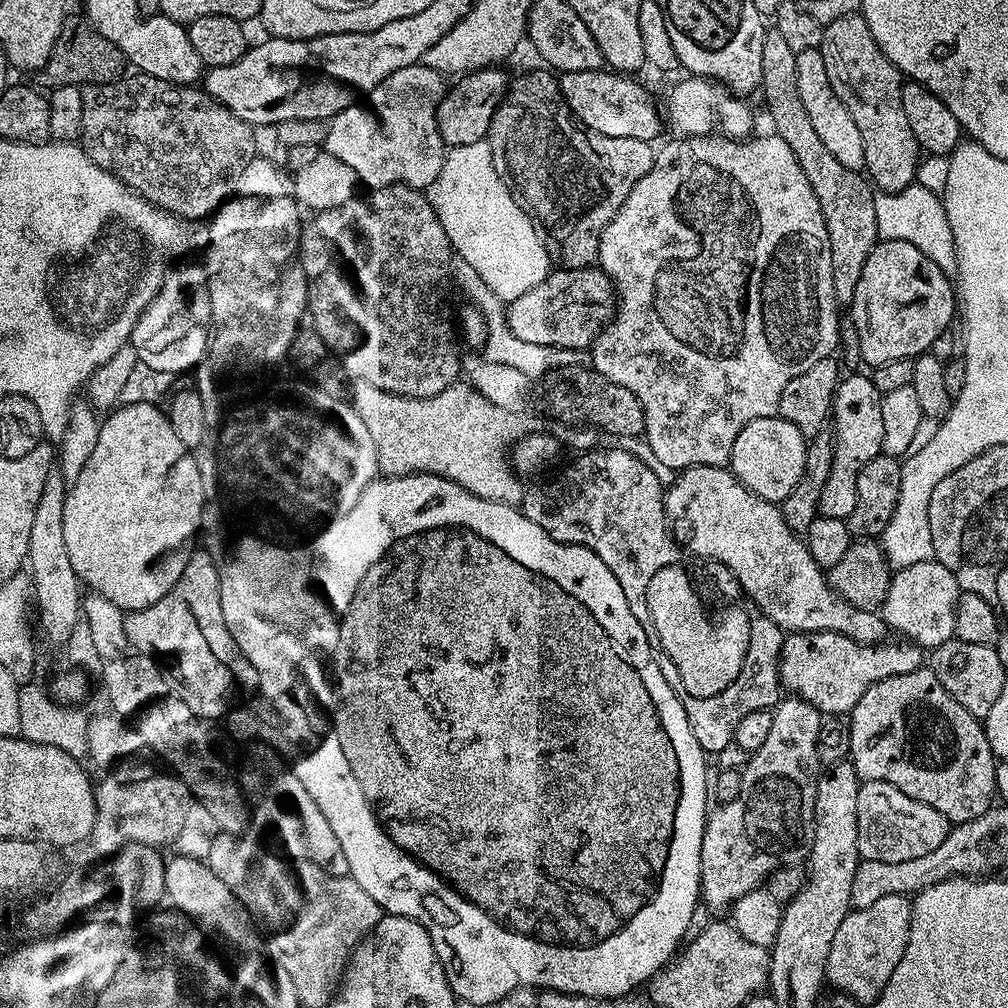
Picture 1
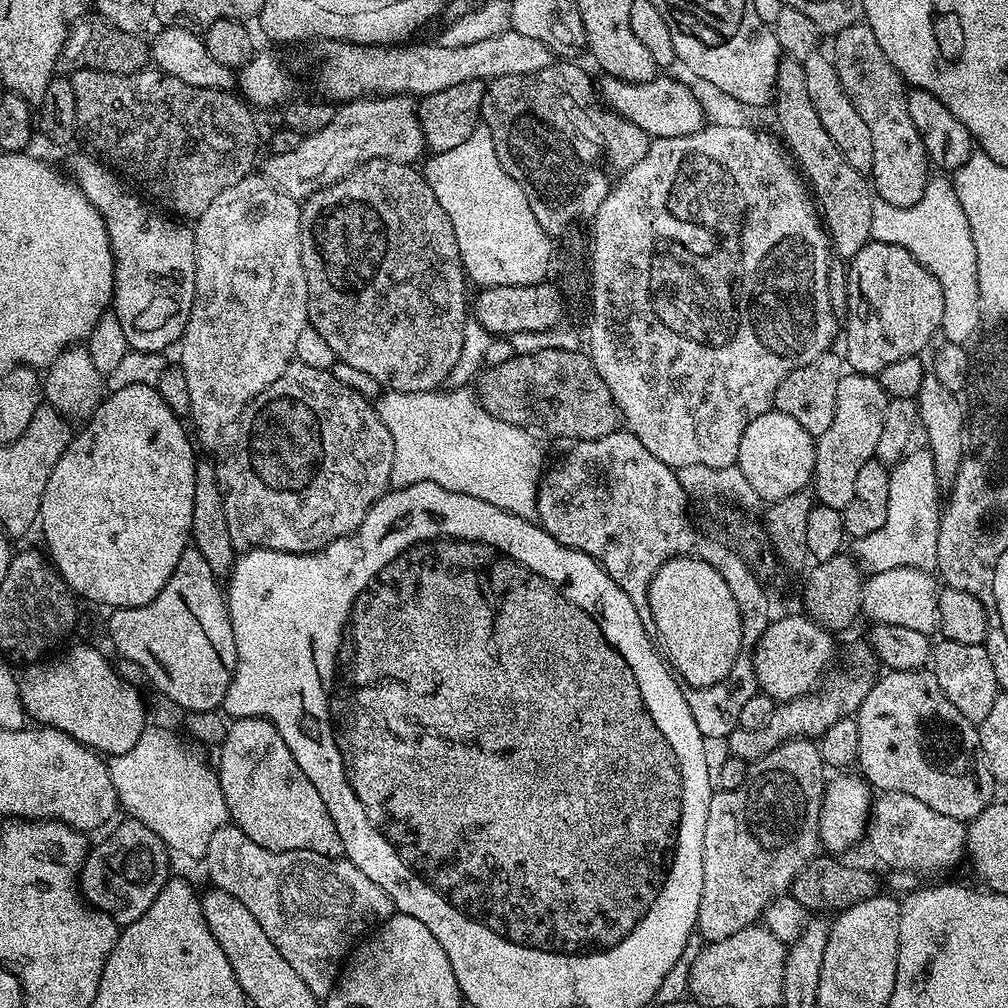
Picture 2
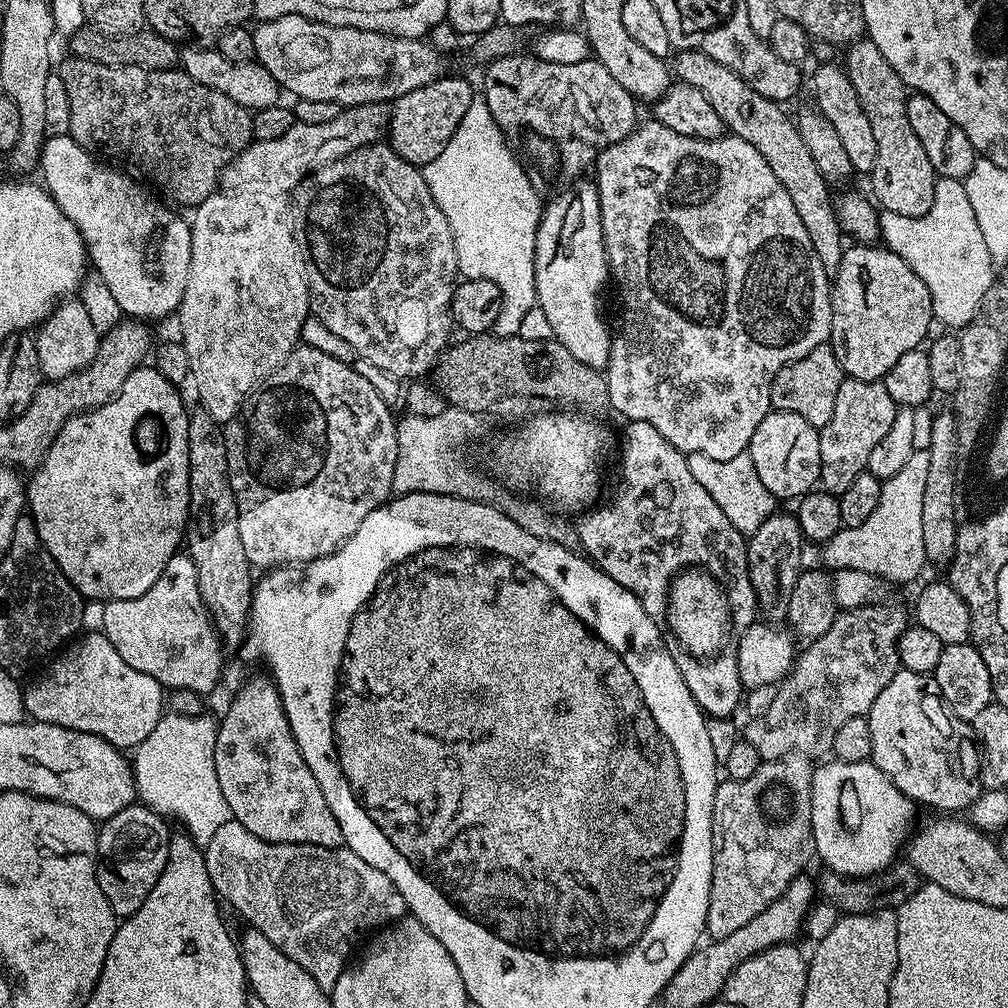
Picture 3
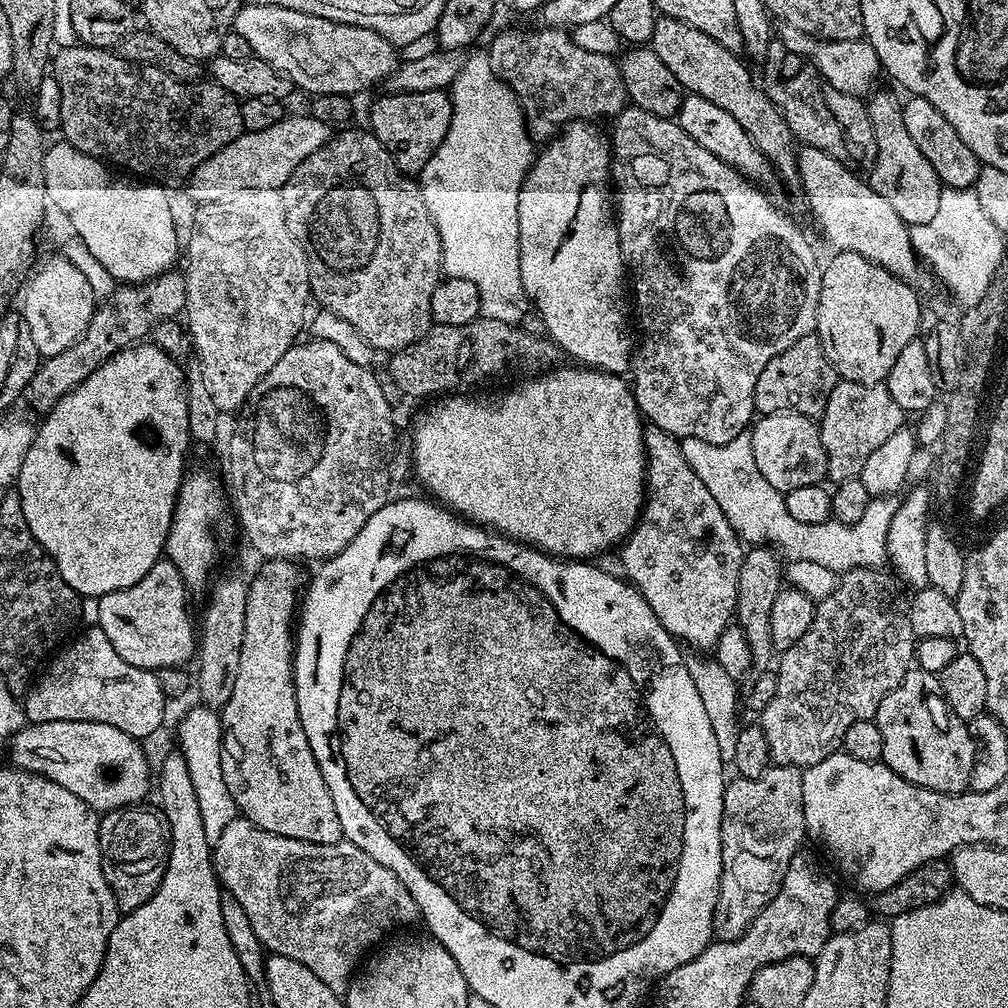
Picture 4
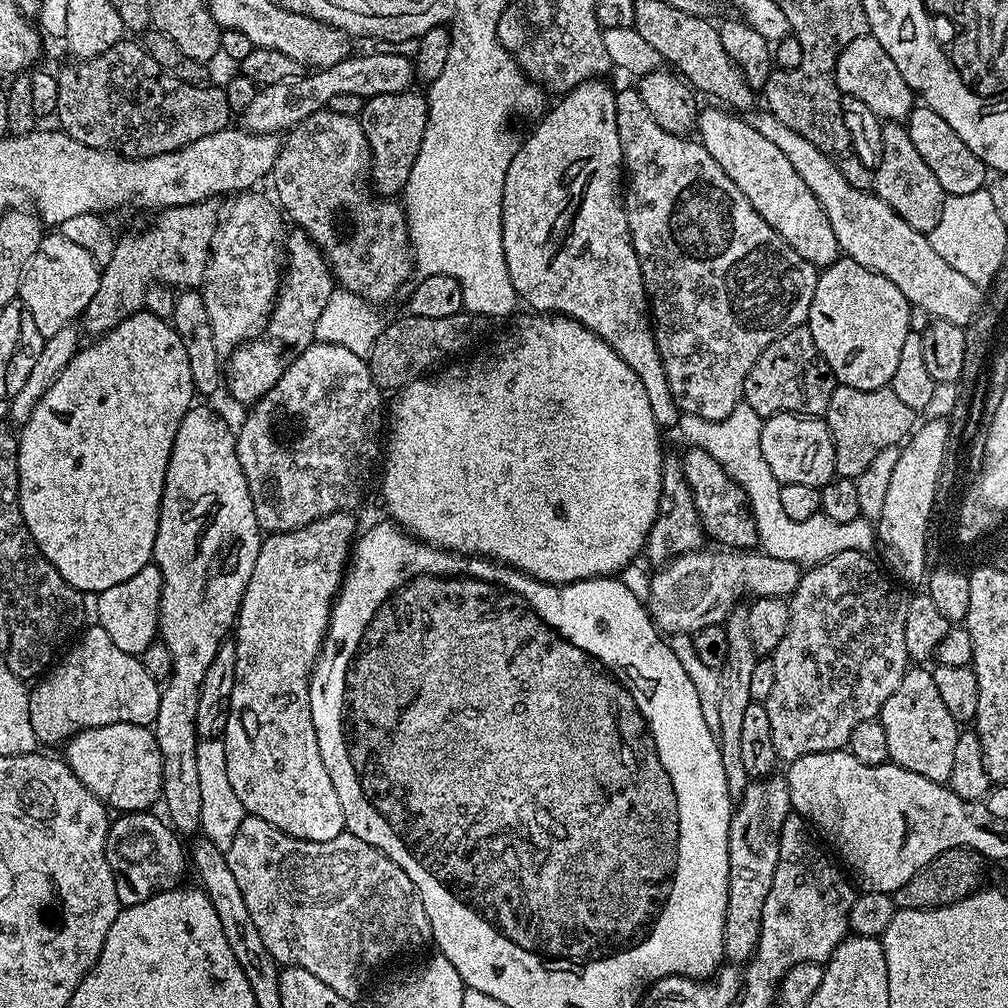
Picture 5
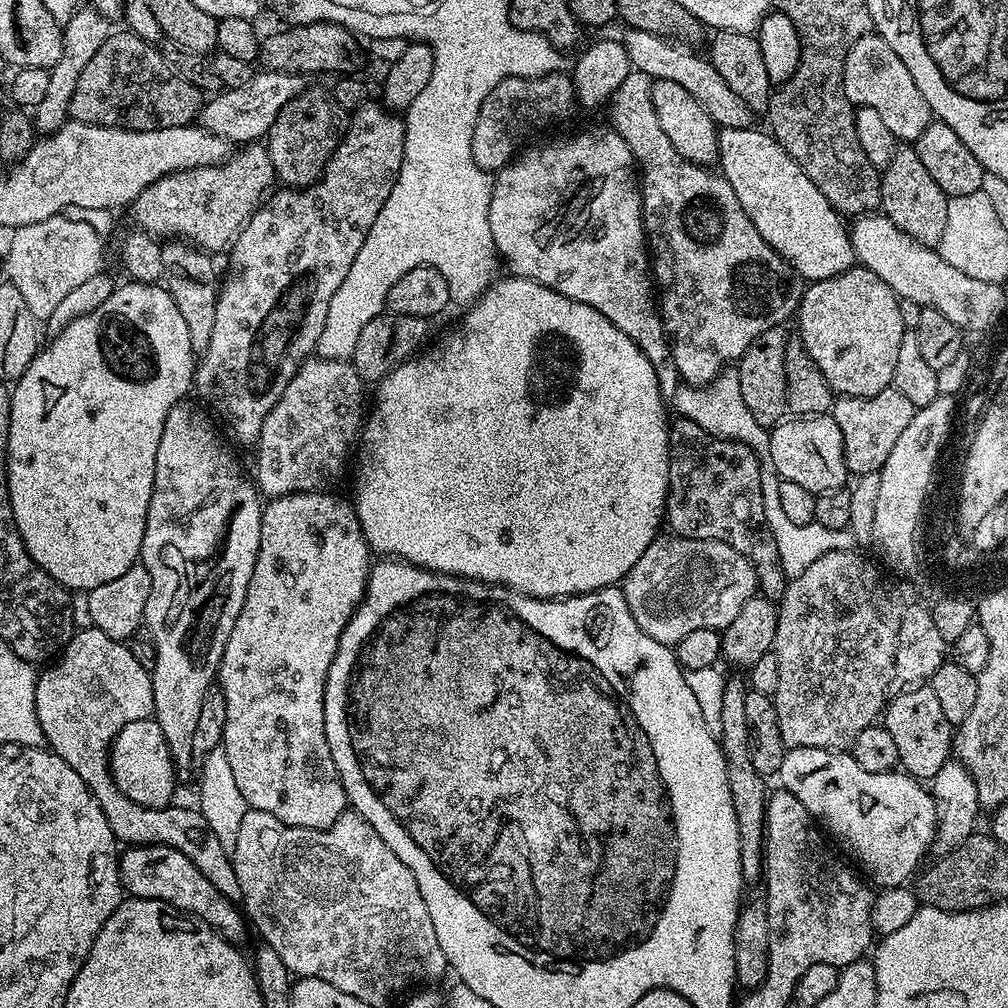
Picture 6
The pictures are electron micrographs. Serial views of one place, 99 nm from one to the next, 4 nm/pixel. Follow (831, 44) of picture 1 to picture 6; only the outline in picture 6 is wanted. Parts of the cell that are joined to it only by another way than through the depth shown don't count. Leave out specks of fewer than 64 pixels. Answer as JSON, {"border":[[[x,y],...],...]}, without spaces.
{"border":[[[897,147],[890,166],[880,174],[880,208],[883,215],[890,218],[912,240],[929,246],[939,245],[942,230],[946,230],[946,210],[950,197],[939,188],[938,182],[926,171],[926,166],[918,159],[915,147]]]}

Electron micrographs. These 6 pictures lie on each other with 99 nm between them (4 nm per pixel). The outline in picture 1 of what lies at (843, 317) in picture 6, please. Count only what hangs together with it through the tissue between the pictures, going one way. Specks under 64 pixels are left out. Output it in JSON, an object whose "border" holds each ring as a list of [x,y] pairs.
{"border":[[[880,240],[874,250],[870,250],[870,258],[866,258],[866,266],[862,266],[862,278],[858,280],[858,290],[854,290],[850,305],[850,315],[858,328],[861,358],[868,366],[925,355],[931,349],[928,347],[951,326],[955,312],[957,315],[958,292],[949,273],[934,266],[918,246],[901,240]]]}

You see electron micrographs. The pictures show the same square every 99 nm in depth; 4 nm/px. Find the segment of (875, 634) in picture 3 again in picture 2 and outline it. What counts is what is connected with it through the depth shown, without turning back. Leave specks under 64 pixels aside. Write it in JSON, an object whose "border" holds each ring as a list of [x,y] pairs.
{"border":[[[867,643],[856,644],[848,652],[844,665],[833,667],[820,681],[820,687],[805,696],[777,703],[774,714],[770,714],[770,722],[758,730],[735,728],[726,737],[727,755],[737,756],[749,762],[764,760],[780,744],[787,740],[801,738],[820,738],[826,730],[844,717],[851,717],[862,706],[866,694],[878,679],[878,661],[875,652]]]}

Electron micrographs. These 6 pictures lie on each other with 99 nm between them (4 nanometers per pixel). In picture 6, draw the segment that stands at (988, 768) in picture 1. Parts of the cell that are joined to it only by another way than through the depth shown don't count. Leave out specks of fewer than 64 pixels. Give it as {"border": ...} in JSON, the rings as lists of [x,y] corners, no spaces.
{"border":[[[912,686],[894,696],[887,701],[882,713],[882,725],[894,738],[899,767],[921,782],[931,782],[942,764],[953,755],[954,726],[946,714],[942,714],[942,706],[930,686]]]}

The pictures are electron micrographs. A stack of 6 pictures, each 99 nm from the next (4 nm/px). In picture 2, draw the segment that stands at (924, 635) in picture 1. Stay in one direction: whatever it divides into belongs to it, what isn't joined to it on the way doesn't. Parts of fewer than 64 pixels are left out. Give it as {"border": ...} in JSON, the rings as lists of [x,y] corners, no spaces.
{"border":[[[899,568],[898,570],[882,570],[881,572],[873,572],[864,581],[864,589],[862,590],[862,598],[860,599],[861,613],[866,617],[869,616],[869,621],[877,624],[889,624],[890,626],[907,626],[910,630],[922,630],[923,632],[932,634],[937,631],[940,619],[938,618],[938,598],[940,593],[938,591],[938,580],[932,572],[923,572],[917,568]]]}

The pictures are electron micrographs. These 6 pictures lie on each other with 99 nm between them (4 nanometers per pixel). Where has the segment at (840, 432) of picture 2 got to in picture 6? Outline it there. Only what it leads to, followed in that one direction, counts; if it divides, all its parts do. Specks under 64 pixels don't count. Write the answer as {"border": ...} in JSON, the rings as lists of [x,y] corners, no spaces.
{"border":[[[891,386],[873,396],[839,397],[830,414],[834,422],[838,422],[838,430],[842,430],[842,446],[849,473],[857,477],[879,472],[916,410],[903,394],[898,394],[898,390]]]}

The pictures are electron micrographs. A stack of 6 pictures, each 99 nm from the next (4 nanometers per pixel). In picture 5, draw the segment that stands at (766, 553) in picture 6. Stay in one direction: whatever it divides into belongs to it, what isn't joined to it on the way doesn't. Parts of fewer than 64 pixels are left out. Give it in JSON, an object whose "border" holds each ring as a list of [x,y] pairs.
{"border":[[[692,446],[687,449],[688,453],[683,453],[682,463],[684,473],[686,474],[686,482],[690,486],[690,494],[694,498],[694,506],[698,510],[698,518],[700,525],[704,528],[705,537],[709,541],[717,540],[717,545],[723,546],[728,550],[752,550],[759,545],[760,538],[756,523],[752,517],[752,510],[748,507],[748,499],[744,497],[744,490],[739,484],[731,480],[726,473],[720,469],[720,464],[714,462],[714,458],[710,458],[710,454],[706,450]]]}

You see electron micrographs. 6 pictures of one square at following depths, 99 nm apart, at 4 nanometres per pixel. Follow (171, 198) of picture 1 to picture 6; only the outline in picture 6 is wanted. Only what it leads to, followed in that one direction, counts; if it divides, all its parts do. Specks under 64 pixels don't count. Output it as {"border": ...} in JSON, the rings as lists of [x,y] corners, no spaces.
{"border":[[[113,31],[108,40],[102,42],[102,50],[98,50],[86,70],[82,70],[82,78],[78,78],[78,86],[74,86],[74,98],[70,98],[69,117],[83,124],[129,128],[135,132],[191,125],[200,115],[202,92],[184,80],[169,61],[167,64],[160,50],[157,45],[138,38],[135,32]]]}

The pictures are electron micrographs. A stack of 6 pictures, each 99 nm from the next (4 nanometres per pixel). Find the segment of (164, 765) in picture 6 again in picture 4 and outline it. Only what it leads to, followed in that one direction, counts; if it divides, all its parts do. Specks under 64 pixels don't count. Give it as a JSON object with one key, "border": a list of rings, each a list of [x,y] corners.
{"border":[[[63,720],[62,722],[42,722],[41,724],[29,723],[27,726],[20,729],[10,741],[10,749],[12,748],[11,763],[17,768],[21,768],[23,772],[33,772],[39,776],[50,778],[54,782],[58,782],[58,786],[66,786],[66,790],[70,790],[70,794],[78,794],[78,798],[82,798],[82,802],[86,802],[92,808],[96,809],[97,813],[107,814],[116,811],[118,808],[130,808],[141,803],[140,800],[148,792],[148,787],[153,787],[154,772],[148,769],[148,756],[140,749],[140,744],[135,735],[130,732],[118,730],[118,726],[110,726],[106,722],[86,722],[85,720]]]}

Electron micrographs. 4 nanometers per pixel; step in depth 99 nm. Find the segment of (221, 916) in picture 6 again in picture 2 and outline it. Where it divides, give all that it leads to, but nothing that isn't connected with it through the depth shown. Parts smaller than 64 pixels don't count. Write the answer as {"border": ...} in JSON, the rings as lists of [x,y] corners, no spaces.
{"border":[[[131,818],[124,821],[89,851],[80,871],[81,897],[93,908],[107,914],[116,925],[123,926],[142,918],[158,898],[164,883],[170,879],[168,872],[170,849],[142,822]]]}

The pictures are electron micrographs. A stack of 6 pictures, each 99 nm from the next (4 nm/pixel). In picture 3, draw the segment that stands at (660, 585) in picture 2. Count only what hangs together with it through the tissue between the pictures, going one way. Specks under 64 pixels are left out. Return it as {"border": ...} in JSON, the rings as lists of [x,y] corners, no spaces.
{"border":[[[684,569],[672,580],[668,591],[669,624],[680,646],[697,658],[708,658],[721,651],[726,632],[730,630],[731,612],[724,596],[723,587],[715,577],[703,569]]]}

